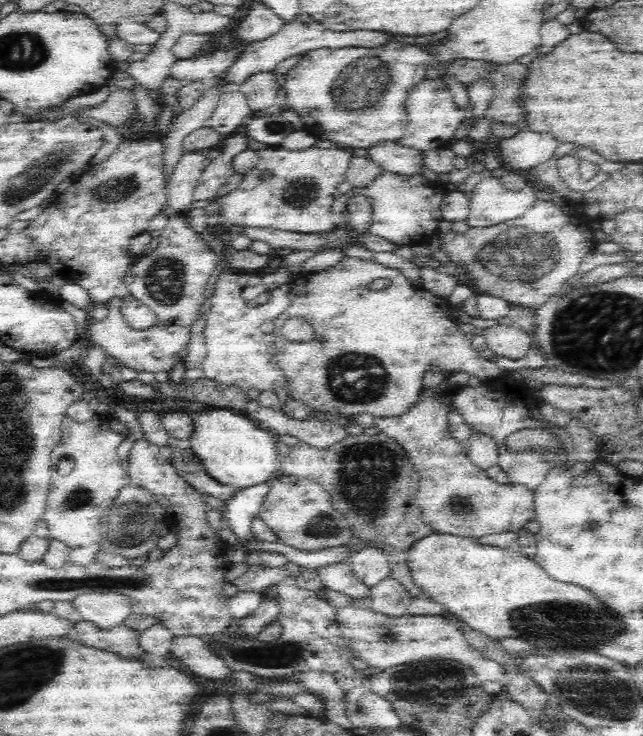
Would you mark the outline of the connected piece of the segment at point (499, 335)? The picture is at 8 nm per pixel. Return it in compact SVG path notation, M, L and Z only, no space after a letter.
M494 325L480 333L486 340L487 347L498 357L520 360L533 347L533 336L513 325Z

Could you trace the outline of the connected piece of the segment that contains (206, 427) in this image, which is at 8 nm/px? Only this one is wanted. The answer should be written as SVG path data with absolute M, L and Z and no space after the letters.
M208 409L207 411L199 412L195 415L190 413L185 413L184 411L168 411L159 413L161 425L163 429L171 434L172 437L178 438L178 440L190 440L190 448L192 452L198 457L198 460L201 462L201 465L205 468L205 471L212 477L214 480L217 480L220 484L234 487L235 489L243 489L251 486L256 486L257 484L266 483L270 484L272 479L276 479L280 472L280 464L281 459L278 457L278 451L276 451L276 441L277 436L275 434L271 434L270 432L263 429L259 426L255 421L252 421L248 416L242 414L241 412L237 412L233 409Z

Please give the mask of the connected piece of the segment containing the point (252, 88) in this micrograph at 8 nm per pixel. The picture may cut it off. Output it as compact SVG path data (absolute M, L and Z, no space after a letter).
M261 72L250 76L241 85L230 86L245 94L246 102L253 115L270 108L275 103L276 92L281 88L276 83L276 75L271 72Z

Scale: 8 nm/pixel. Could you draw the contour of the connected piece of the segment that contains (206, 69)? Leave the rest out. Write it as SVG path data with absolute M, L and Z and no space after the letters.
M243 42L242 45L230 49L214 50L194 59L177 60L170 66L170 75L184 82L203 81L209 83L226 74L226 70L244 52L244 45L247 44Z

